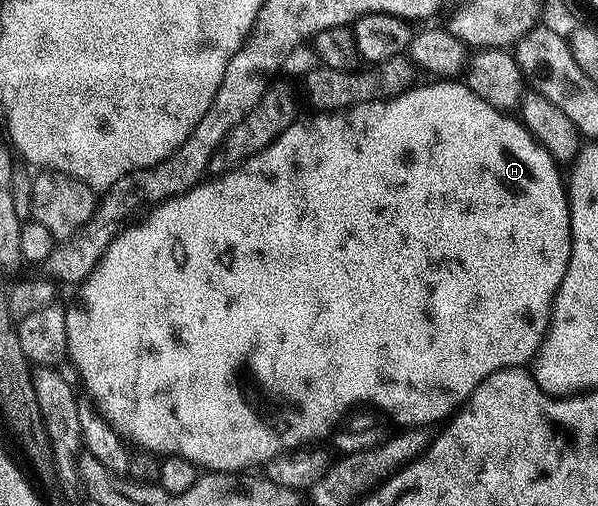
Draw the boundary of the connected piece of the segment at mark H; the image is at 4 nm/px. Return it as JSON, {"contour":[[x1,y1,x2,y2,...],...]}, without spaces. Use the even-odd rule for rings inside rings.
{"contour":[[441,78,441,79,438,79,438,80,437,80,437,81,436,81,436,82,429,82,429,83,433,83,433,84,424,84,424,82,421,82,421,83,418,83,418,84,417,84,417,85,416,85,416,86,414,86,414,87,412,87,412,88,410,88,410,89,409,89,409,91,407,91,407,92,404,92,404,93,403,93,403,94,399,94,399,95,398,95,398,96,390,96,390,97,388,97,388,98,378,98,378,99,375,99,375,100,372,100,372,101,371,101,371,102,363,102,363,103,362,103,362,104,355,104,355,105,353,105,353,106,352,106,352,107,351,107,351,118,353,118,353,132,355,132,355,214,339,214,339,230,337,230,337,228,333,228,333,204,323,204,323,228,317,228,317,230,301,230,301,202,299,202,299,200,297,200,297,198,295,198,295,196,293,196,293,194,291,194,291,192,289,192,289,178,287,178,287,176,285,176,285,174,283,174,283,172,281,172,281,170,279,170,279,168,277,168,277,166,275,166,275,164,273,164,273,162,271,162,271,160,269,160,269,158,267,158,267,149,266,149,266,148,265,148,265,149,263,149,263,150,262,150,262,151,261,151,261,152,256,152,256,153,255,153,255,154,254,154,254,155,253,155,253,156,246,156,246,157,245,157,245,160,244,160,244,161,243,161,243,163,241,163,241,165,240,165,240,166,233,166,233,167,230,167,230,168,229,168,229,169,228,169,228,170,225,170,225,171,222,171,222,172,225,172,225,173,223,173,223,174,222,174,222,176,217,176,217,177,215,177,215,178,214,178,214,180,212,180,212,178,206,178,206,179,204,179,204,180,202,180,202,181,201,181,201,183,200,183,200,184,196,184,196,186,195,186,195,187,193,187,193,188,188,188,188,190,187,190,187,191,186,191,186,192,184,192,184,193,183,193,183,194,179,194,179,195,178,195,178,196,172,196,172,197,170,197,170,199,169,199,169,200,163,200,163,201,161,201,161,203,159,203,159,204,154,204,154,205,152,205,152,207,150,207,150,208,149,208,149,209,148,209,148,211,146,211,146,212,145,212,145,213,144,213,144,215,142,215,142,216,141,216,141,217,140,217,140,219,138,219,138,220,137,220,137,221,136,221,136,222,133,222,133,223,137,223,137,222,138,222,138,224,133,224,133,223,130,223,130,224,129,224,129,225,128,225,128,226,125,226,125,227,122,227,122,229,121,229,121,231,120,231,120,232,118,232,118,233,117,233,117,237,116,237,116,238,114,238,114,240,112,240,112,241,111,241,111,243,109,243,109,248,108,248,108,249,106,249,106,251,105,251,105,253,103,253,103,254,102,254,102,255,101,255,101,260,100,260,100,261,98,261,98,263,97,263,97,265,96,265,96,266,95,266,95,267,93,267,93,269,92,269,92,270,91,270,91,274,90,274,90,275,89,275,89,277,88,277,88,278,87,278,87,279,85,279,85,283,84,283,84,284,82,284,82,285,80,285,80,288,79,288,79,292,81,292,81,297,79,297,79,298,78,298,78,300,77,300,77,304,73,304,73,305,71,305,71,306,70,306,70,305,68,305,68,307,66,307,66,308,65,308,65,325,66,325,66,326,67,326,67,346,68,346,68,347,69,347,69,350,68,350,68,353,67,353,67,356,68,356,68,359,69,359,69,360,70,360,70,361,71,361,71,360,72,360,72,359,73,359,73,364,74,364,74,366,75,366,75,367,77,367,77,376,78,376,78,378,79,378,79,379,81,379,81,384,82,384,82,386,83,386,83,387,85,387,85,388,86,388,86,390,87,390,87,391,89,391,89,393,87,393,87,396,88,396,88,399,89,399,89,400,90,400,90,401,93,401,93,402,95,402,95,407,96,407,96,409,97,409,97,411,98,411,98,412,100,412,100,413,101,413,101,415,102,415,102,416,104,416,104,417,105,417,105,420,106,420,106,422,108,422,108,423,109,423,109,425,110,425,110,426,111,426,111,427,113,427,113,429,114,429,114,431,116,431,116,432,117,432,117,433,118,433,118,435,120,435,120,436,121,436,121,439,122,439,122,440,124,440,124,441,126,441,126,442,128,442,128,443,129,443,129,444,130,444,130,445,132,445,132,447,133,447,133,444,134,444,134,446,135,446,135,447,134,447,134,449,137,449,137,450,144,450,144,451,146,451,146,452,148,452,148,453,150,453,150,454,164,454,164,455,165,455,165,456,183,456,183,457,185,457,185,459,186,459,186,460,190,460,190,461,191,461,191,462,192,462,192,463,193,463,193,464,195,464,195,465,198,465,198,466,200,466,200,467,201,467,201,468,202,468,202,469,205,469,205,470,208,470,208,471,210,471,210,472,244,472,244,471,246,471,246,469,248,469,248,468,249,468,249,467,250,467,250,466,257,466,257,465,253,465,253,464,258,464,258,466,264,466,264,465,266,465,266,464,268,464,268,463,269,463,269,461,270,461,270,460,272,460,272,459,273,459,273,457,274,457,274,456,281,456,281,455,283,455,283,453,285,453,285,452,288,452,288,451,290,451,290,450,296,450,296,449,299,449,299,448,303,448,303,447,306,447,306,444,307,444,307,442,321,442,321,441,324,441,324,440,321,440,321,439,323,439,323,438,324,438,324,436,325,436,325,435,327,435,327,436,326,436,326,437,328,437,328,436,329,436,329,435,330,435,330,433,332,433,332,432,333,432,333,431,334,431,334,429,336,429,336,428,337,428,337,426,336,426,336,425,335,425,335,424,334,424,334,422,333,422,333,412,341,412,341,404,349,404,349,405,350,405,350,406,351,406,351,407,352,407,352,408,353,408,353,409,356,409,356,408,357,408,357,407,358,407,358,405,360,405,360,400,372,400,372,402,375,402,375,404,376,404,376,407,377,407,377,408,378,408,378,409,379,409,379,407,381,407,381,406,382,406,382,404,397,404,397,418,399,418,399,420,400,420,400,423,401,423,401,422,403,422,403,423,405,423,405,424,402,424,402,425,405,425,405,426,433,426,433,423,435,423,435,422,436,422,436,420,437,420,437,419,439,419,439,418,440,418,440,416,445,416,445,415,446,415,446,416,445,416,445,417,448,417,448,416,449,416,449,415,450,415,450,412,451,412,451,410,456,410,456,409,458,409,458,408,460,408,460,407,461,407,461,405,462,405,462,404,464,404,464,403,465,403,465,401,466,401,466,400,468,400,468,398,469,398,469,396,470,396,470,395,471,395,471,393,473,393,473,391,475,391,475,389,477,389,477,387,478,387,478,386,479,386,479,382,483,382,483,381,484,381,484,380,485,380,485,379,486,379,486,378,488,378,488,377,489,377,489,376,490,376,490,375,491,375,491,374,495,374,495,373,496,373,496,372,497,372,497,371,499,371,499,370,500,370,500,368,511,368,511,367,514,367,514,366,525,366,525,365,528,365,528,364,529,364,529,363,530,363,530,361,532,361,532,359,533,359,533,357,534,357,534,356,536,356,536,355,537,355,537,348,538,348,538,347,539,347,539,345,540,345,540,344,541,344,541,343,542,343,542,342,543,342,543,338,544,338,544,337,545,337,545,332,546,332,546,330,547,330,547,329,549,329,549,314,550,314,550,312,552,312,552,310,553,310,553,296,554,296,554,295,555,295,555,293,557,293,557,291,558,291,558,290,559,290,559,286,560,286,560,285,561,285,561,283,562,283,562,282,563,282,563,274,564,274,564,273,565,273,565,271,566,271,566,270,567,270,567,262,568,262,568,261,569,261,569,259,570,259,570,258,571,258,571,222,570,222,570,221,569,221,569,197,568,197,568,195,567,195,567,184,566,184,566,181,565,181,565,180,564,180,564,179,563,179,563,172,562,172,562,169,561,169,561,168,560,168,560,167,559,167,559,165,558,165,558,163,557,163,557,161,555,161,555,160,553,160,553,159,552,159,552,158,551,158,551,154,547,154,547,150,546,150,546,149,545,149,545,148,544,148,544,147,543,147,543,145,542,145,542,144,541,144,541,143,539,143,539,141,537,141,537,139,535,139,535,138,534,138,534,136,533,136,533,135,531,135,531,134,530,134,530,132,529,132,529,131,527,131,527,130,526,130,526,128,525,128,525,126,524,126,524,124,522,124,522,123,521,123,521,121,520,121,520,119,517,119,517,118,514,118,514,117,513,117,513,120,512,120,512,118,511,118,511,117,509,117,509,116,512,116,512,115,510,115,510,113,509,113,509,112,508,112,508,111,505,111,505,110,502,110,502,109,500,109,500,108,496,108,496,107,495,107,495,106,491,106,491,105,490,105,490,104,488,104,488,103,487,103,487,102,483,102,483,98,479,98,479,94,475,94,475,93,474,93,474,92,472,92,472,91,471,91,471,89,469,89,469,86,468,86,468,83,465,83,465,82,458,82,458,81,457,81,457,80,456,80,456,79,453,79,453,78],[301,388,309,388,309,412,301,412]]}

